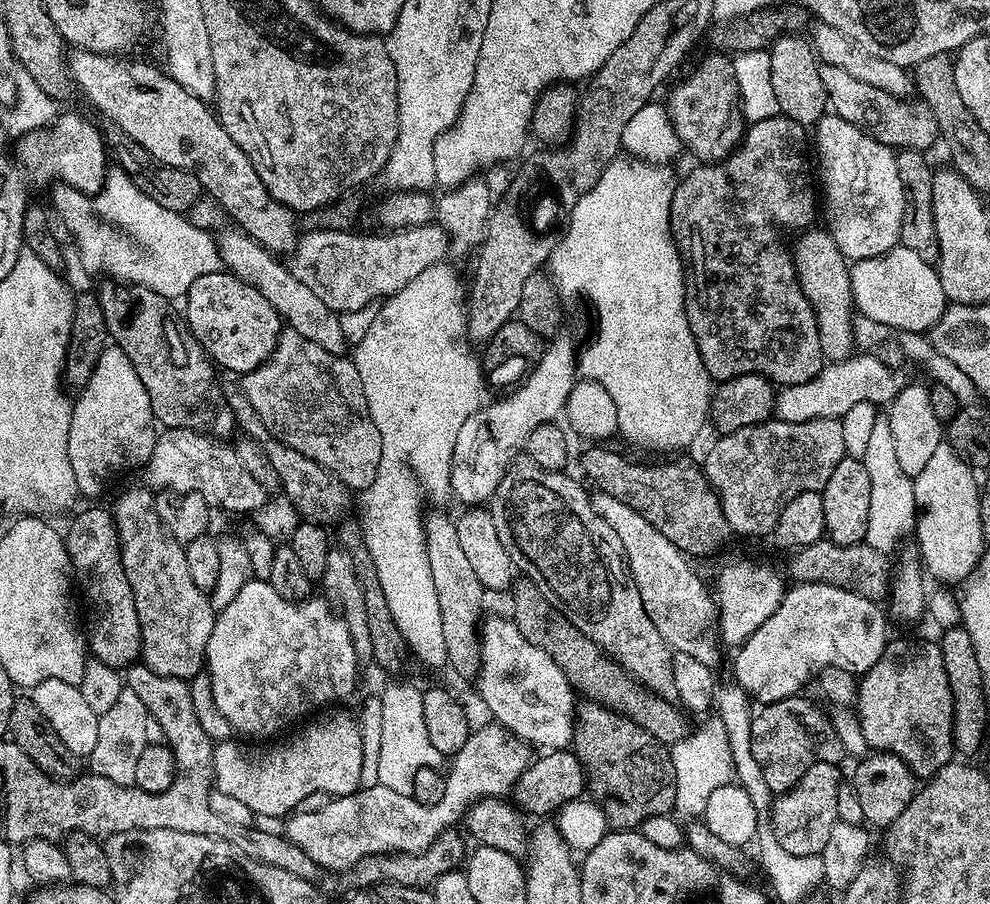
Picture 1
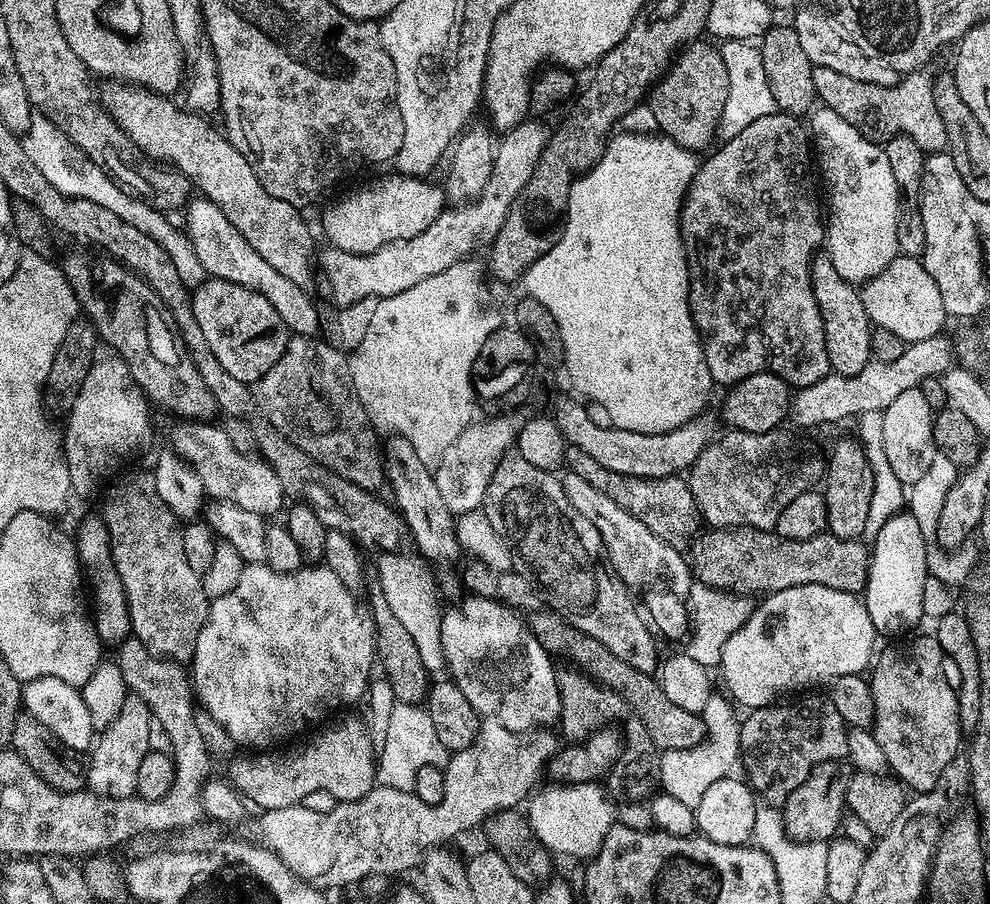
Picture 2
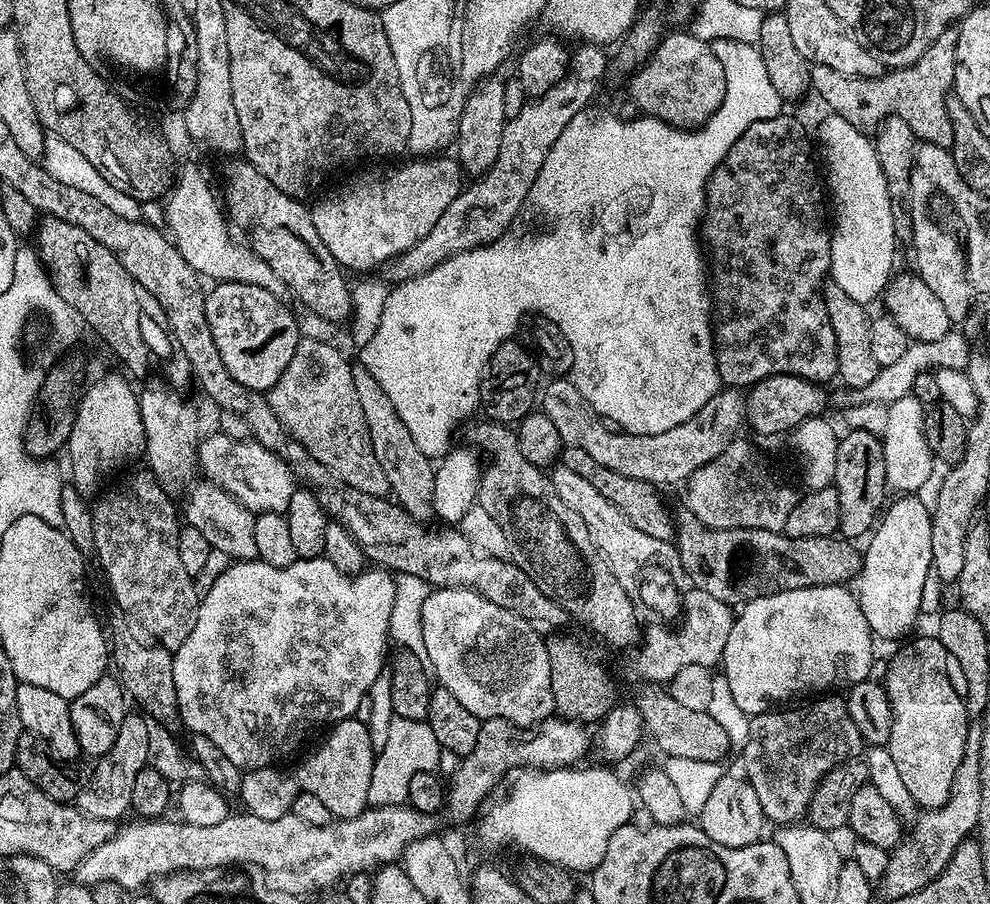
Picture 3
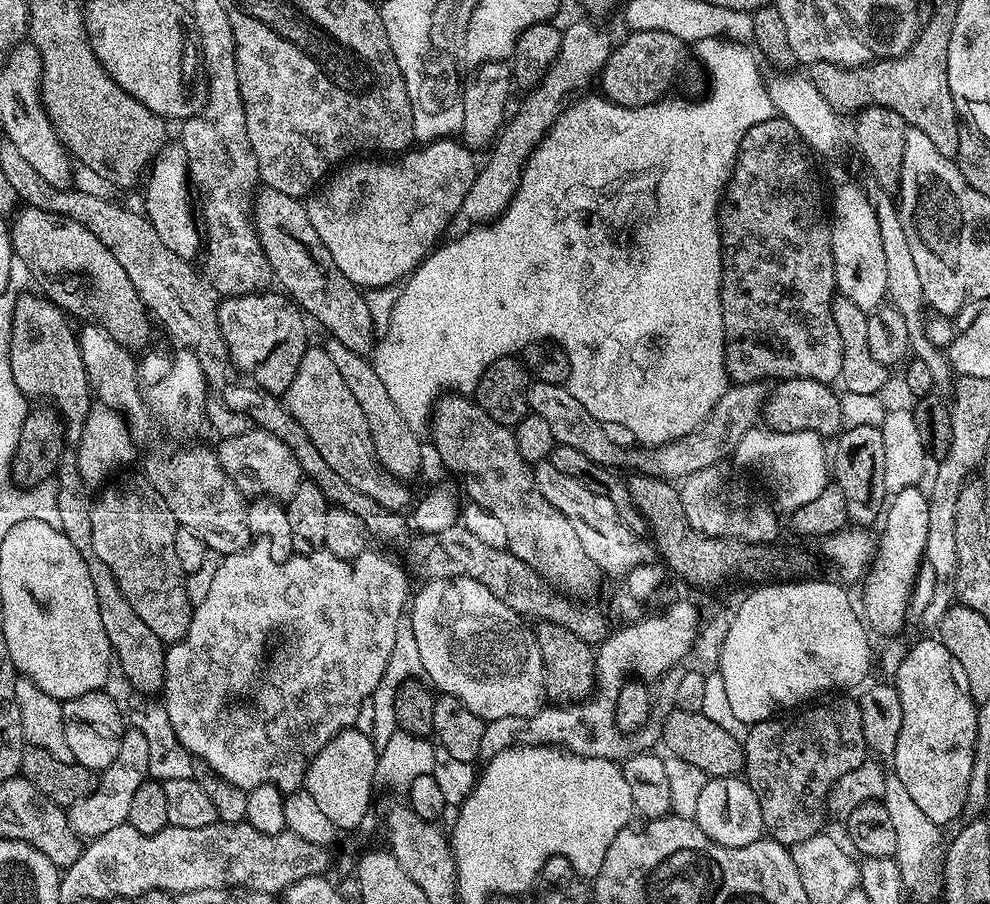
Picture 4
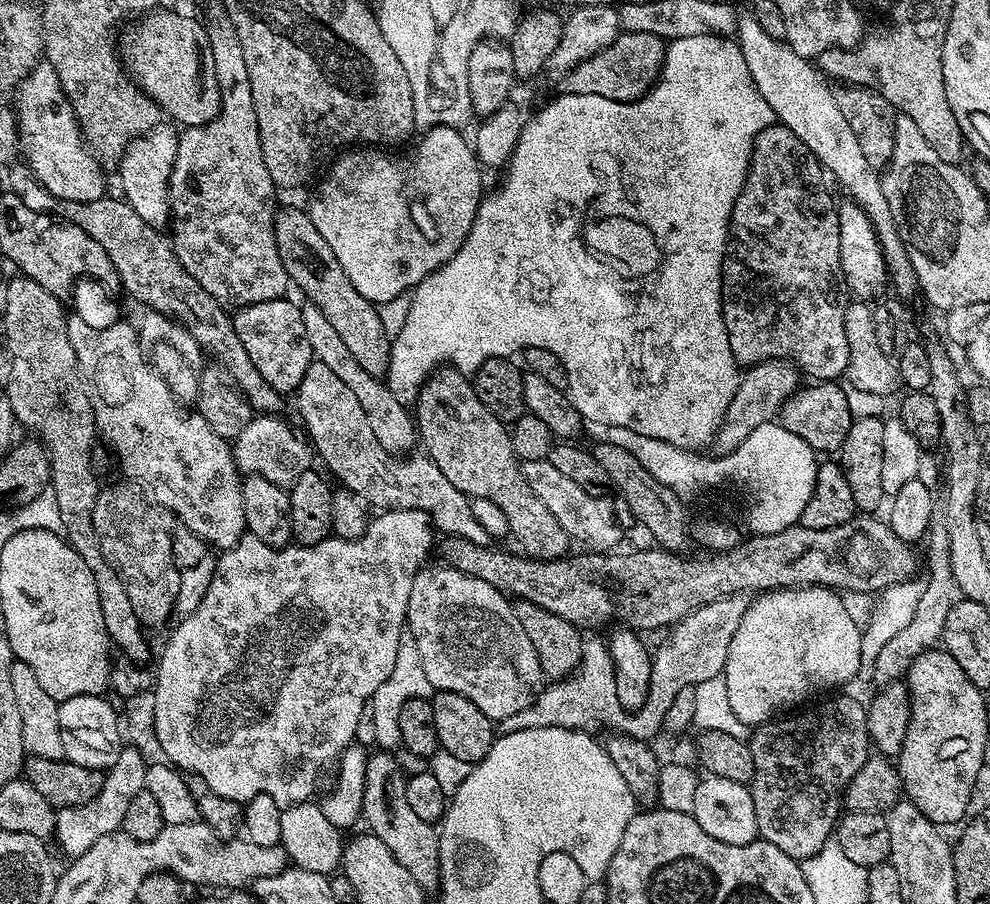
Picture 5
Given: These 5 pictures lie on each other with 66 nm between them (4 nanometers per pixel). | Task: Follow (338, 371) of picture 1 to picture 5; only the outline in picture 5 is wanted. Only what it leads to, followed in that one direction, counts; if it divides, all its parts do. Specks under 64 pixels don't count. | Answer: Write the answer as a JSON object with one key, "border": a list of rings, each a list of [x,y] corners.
{"border":[[[314,362],[306,370],[302,378],[300,387],[294,393],[296,408],[300,411],[300,420],[304,423],[303,431],[310,441],[315,455],[324,459],[324,464],[340,479],[339,483],[348,491],[356,493],[357,496],[364,497],[365,501],[373,509],[391,510],[393,508],[412,508],[416,512],[428,512],[430,510],[430,520],[437,533],[444,532],[445,537],[461,536],[464,540],[469,540],[475,544],[487,545],[490,537],[486,530],[474,518],[472,500],[462,494],[442,475],[442,470],[434,467],[431,460],[421,458],[421,460],[408,460],[412,458],[401,458],[399,455],[387,452],[374,438],[374,433],[370,431],[370,422],[366,422],[366,413],[362,411],[362,405],[358,403],[358,398],[354,398],[350,386],[330,370],[330,366]]]}

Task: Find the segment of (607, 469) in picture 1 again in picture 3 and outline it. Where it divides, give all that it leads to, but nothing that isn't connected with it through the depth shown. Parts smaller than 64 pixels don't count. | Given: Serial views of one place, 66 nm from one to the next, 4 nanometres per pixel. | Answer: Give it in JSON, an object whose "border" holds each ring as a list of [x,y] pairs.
{"border":[[[565,444],[560,452],[558,464],[559,467],[571,470],[581,478],[586,478],[586,482],[590,482],[590,486],[594,486],[594,490],[598,490],[602,498],[614,502],[614,506],[618,506],[618,510],[622,510],[622,514],[626,514],[626,518],[630,518],[630,522],[634,522],[634,526],[638,526],[642,534],[650,534],[650,538],[660,538],[665,542],[673,539],[674,516],[670,508],[668,512],[667,506],[660,501],[660,496],[656,493],[659,492],[657,485],[626,478],[626,474],[614,474],[614,470],[606,470],[606,466],[598,466],[598,462],[594,462],[590,454],[578,450],[578,446],[569,444]]]}

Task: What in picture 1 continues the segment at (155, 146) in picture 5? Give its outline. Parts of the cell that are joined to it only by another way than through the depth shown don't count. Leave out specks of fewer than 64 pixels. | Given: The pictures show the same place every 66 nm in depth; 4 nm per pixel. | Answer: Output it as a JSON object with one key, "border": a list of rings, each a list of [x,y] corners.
{"border":[[[235,226],[227,227],[218,232],[218,247],[223,267],[233,272],[242,282],[254,286],[254,290],[258,290],[258,294],[262,294],[262,298],[266,298],[266,302],[274,306],[274,310],[287,327],[298,331],[302,338],[317,342],[322,349],[341,355],[345,351],[347,339],[343,334],[339,313],[330,310],[315,296],[310,287],[303,285],[294,277],[285,263],[280,261],[279,264],[276,261],[279,259],[273,253],[267,252],[258,241],[251,240],[246,233]]]}

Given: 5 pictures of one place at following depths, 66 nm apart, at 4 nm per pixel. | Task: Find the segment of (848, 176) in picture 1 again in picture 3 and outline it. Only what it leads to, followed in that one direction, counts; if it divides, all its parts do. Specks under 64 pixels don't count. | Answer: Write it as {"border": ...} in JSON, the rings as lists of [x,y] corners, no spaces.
{"border":[[[831,114],[825,115],[825,117],[825,120],[820,124],[820,144],[824,147],[824,160],[822,156],[822,164],[826,169],[826,188],[830,193],[831,203],[832,200],[836,203],[836,216],[834,212],[834,223],[830,228],[832,234],[832,241],[830,242],[830,280],[831,283],[838,285],[849,298],[854,298],[854,302],[868,306],[871,305],[871,300],[879,301],[881,297],[883,297],[885,288],[888,287],[894,276],[892,267],[896,264],[896,247],[898,247],[898,241],[896,239],[896,223],[894,222],[894,214],[892,213],[890,190],[888,189],[888,183],[886,182],[886,174],[882,170],[882,162],[878,162],[875,143],[873,143],[869,137],[867,140],[867,138],[864,137],[867,135],[865,135],[861,129],[850,126],[850,122],[846,122],[846,118]]]}

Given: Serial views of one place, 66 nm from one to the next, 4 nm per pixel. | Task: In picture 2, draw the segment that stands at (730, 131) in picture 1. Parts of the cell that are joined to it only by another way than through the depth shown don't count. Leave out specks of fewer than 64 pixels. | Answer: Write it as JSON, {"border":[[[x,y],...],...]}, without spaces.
{"border":[[[689,42],[680,49],[669,64],[667,72],[652,85],[646,103],[653,111],[656,127],[663,135],[683,148],[701,150],[720,131],[722,110],[728,104],[730,78],[726,74],[726,62],[715,43]]]}

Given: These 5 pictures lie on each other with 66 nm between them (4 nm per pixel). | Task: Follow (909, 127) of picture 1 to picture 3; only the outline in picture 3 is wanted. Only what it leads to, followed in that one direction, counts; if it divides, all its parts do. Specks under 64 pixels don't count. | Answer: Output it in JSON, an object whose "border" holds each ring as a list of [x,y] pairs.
{"border":[[[947,28],[930,42],[930,46],[910,66],[885,70],[880,76],[862,78],[847,76],[830,66],[811,65],[813,93],[820,95],[827,111],[834,116],[846,118],[850,126],[861,130],[875,130],[887,116],[897,116],[910,126],[917,141],[951,149],[954,142],[954,126],[948,113],[948,97],[956,83],[956,55],[958,34],[956,28]]]}

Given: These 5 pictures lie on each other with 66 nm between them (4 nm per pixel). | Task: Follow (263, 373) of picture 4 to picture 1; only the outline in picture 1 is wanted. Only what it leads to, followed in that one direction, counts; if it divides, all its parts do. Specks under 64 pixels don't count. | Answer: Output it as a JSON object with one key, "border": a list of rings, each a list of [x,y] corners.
{"border":[[[221,270],[202,274],[202,278],[194,278],[194,282],[188,288],[186,303],[188,303],[186,323],[189,332],[219,367],[221,364],[228,372],[243,374],[252,372],[272,356],[282,331],[280,315],[274,310],[274,306],[270,306],[270,302],[266,302],[266,298],[262,298],[262,294],[258,294],[258,290],[254,290],[254,286],[242,282],[233,272]]]}

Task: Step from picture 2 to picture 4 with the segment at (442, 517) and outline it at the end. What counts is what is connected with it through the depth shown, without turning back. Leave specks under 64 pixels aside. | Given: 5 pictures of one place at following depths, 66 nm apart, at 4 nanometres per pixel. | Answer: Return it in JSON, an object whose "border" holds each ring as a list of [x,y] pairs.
{"border":[[[331,338],[325,339],[322,347],[330,354],[334,366],[338,366],[338,371],[342,373],[346,386],[350,386],[350,394],[354,394],[358,406],[362,406],[362,414],[366,414],[366,426],[370,426],[370,438],[374,442],[376,457],[388,472],[405,482],[411,481],[411,476],[419,474],[420,463],[424,460],[424,452],[420,449],[421,437],[410,426],[410,422],[402,418],[402,410],[398,410],[398,402],[390,398],[386,386],[382,384],[382,378],[374,374],[371,359],[354,354],[354,350],[346,350],[342,342]]]}

